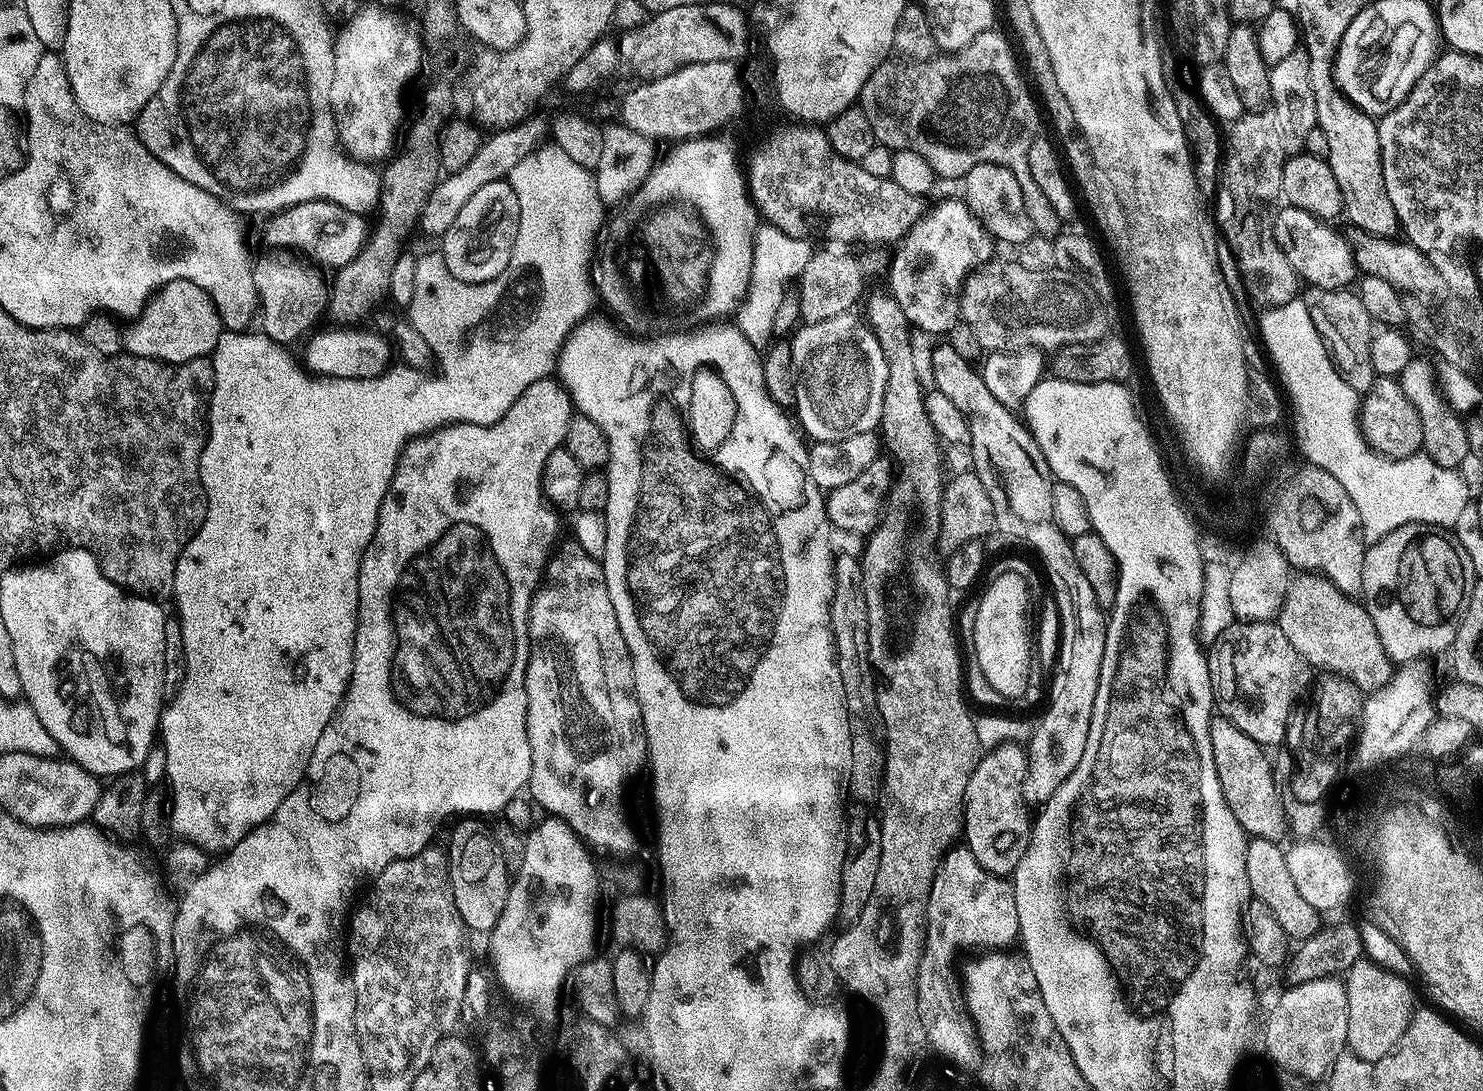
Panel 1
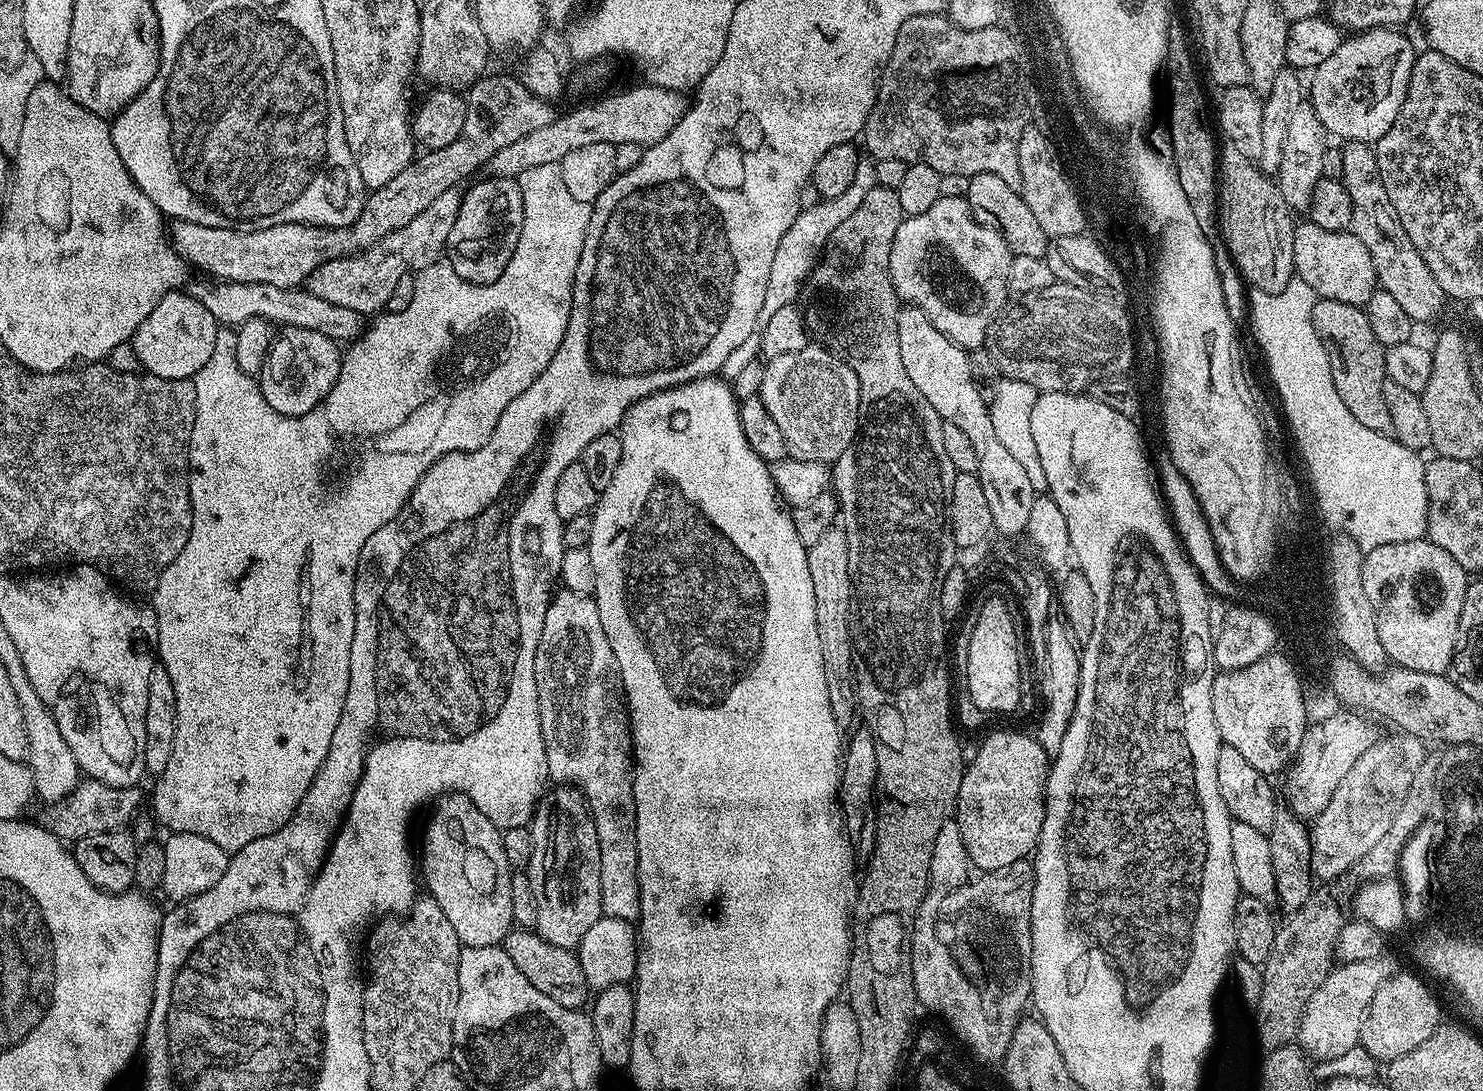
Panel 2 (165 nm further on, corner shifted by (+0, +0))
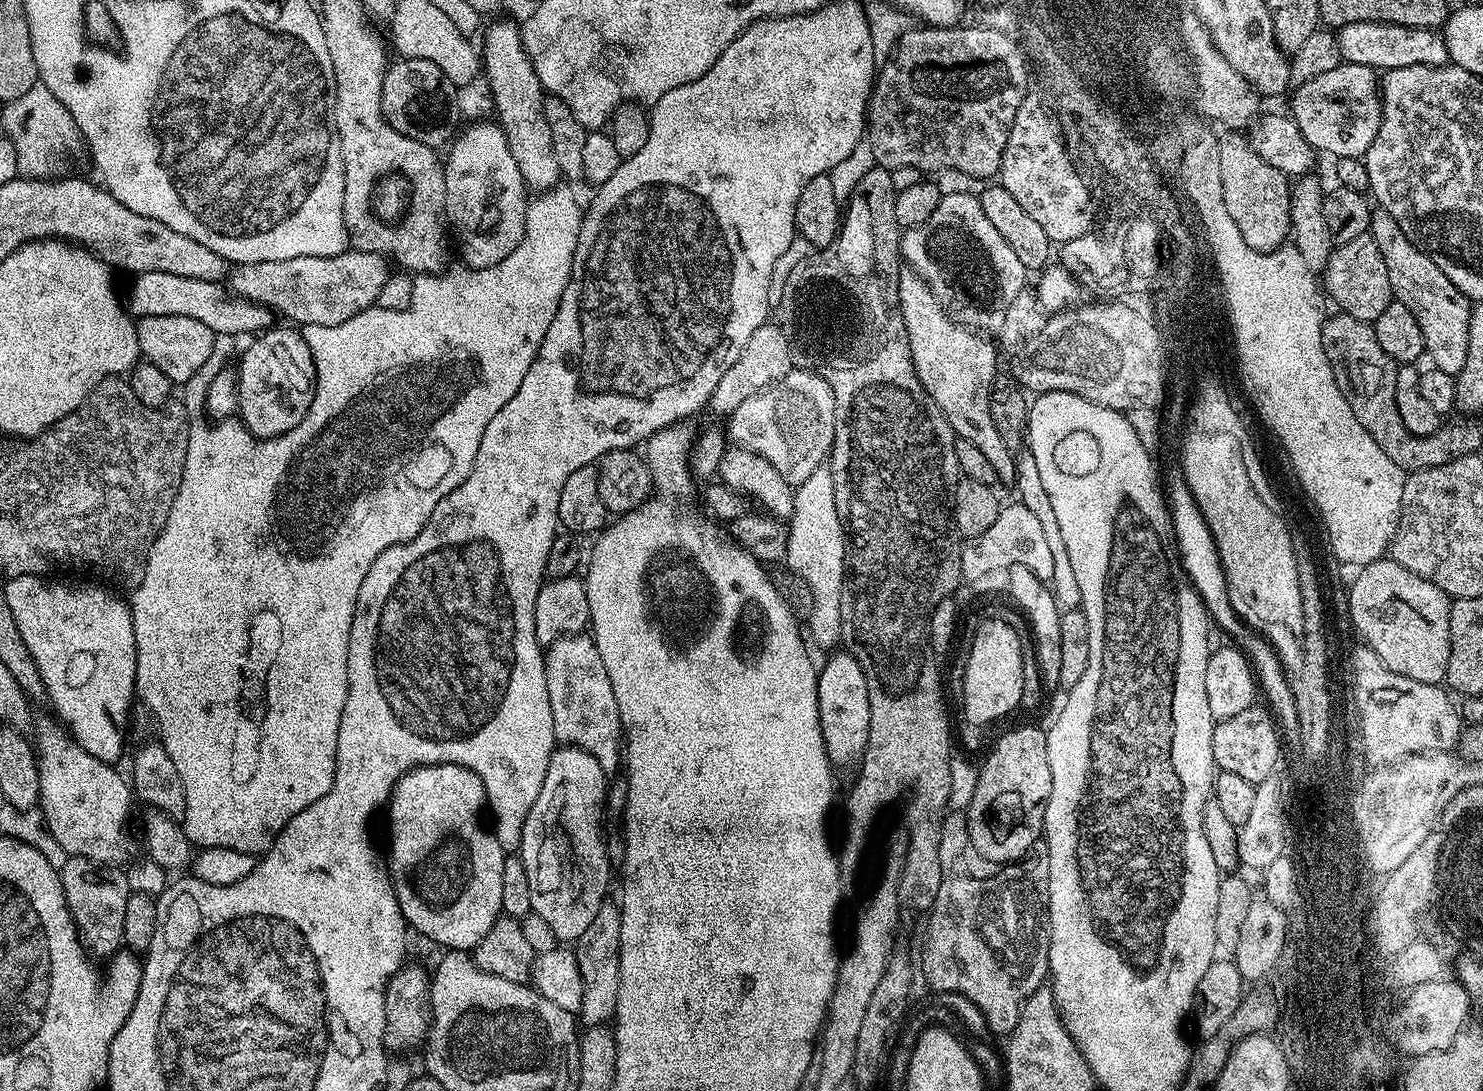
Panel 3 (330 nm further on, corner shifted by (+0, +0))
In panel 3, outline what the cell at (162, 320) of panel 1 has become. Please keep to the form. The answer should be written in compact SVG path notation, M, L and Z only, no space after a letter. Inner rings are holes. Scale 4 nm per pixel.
M185 316L139 317L136 333L141 357L147 363L158 366L158 370L162 370L162 374L166 374L166 378L170 378L176 386L183 386L190 378L194 378L194 374L203 372L209 367L208 359L211 358L212 351L216 348L216 340L218 340L217 333L212 332L210 326L198 322L198 318L186 318Z

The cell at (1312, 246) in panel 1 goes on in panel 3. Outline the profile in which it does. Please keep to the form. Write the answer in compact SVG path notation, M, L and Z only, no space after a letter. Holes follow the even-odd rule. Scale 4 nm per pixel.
M1371 234L1350 238L1350 242L1333 247L1332 253L1329 254L1328 264L1322 271L1322 288L1327 299L1329 301L1332 299L1340 307L1337 309L1343 315L1369 322L1375 322L1378 314L1382 314L1382 310L1386 310L1386 306L1394 300L1390 286L1390 274L1386 274L1386 258L1382 258L1382 250L1378 250L1378 242L1374 242Z

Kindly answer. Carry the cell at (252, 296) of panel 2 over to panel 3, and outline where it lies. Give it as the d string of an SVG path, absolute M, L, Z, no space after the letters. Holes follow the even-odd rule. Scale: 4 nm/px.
M142 272L135 277L132 289L126 296L126 307L133 317L142 316L185 316L198 318L210 330L217 334L225 332L228 336L236 336L239 332L260 334L273 327L274 312L265 304L255 304L243 296L223 292L221 285L214 280L198 278L182 278L169 272Z

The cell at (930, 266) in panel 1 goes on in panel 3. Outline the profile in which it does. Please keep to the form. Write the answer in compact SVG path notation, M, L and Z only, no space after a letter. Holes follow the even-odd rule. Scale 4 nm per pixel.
M952 192L941 195L938 210L918 226L907 229L900 237L900 254L907 267L913 268L930 286L938 302L953 320L967 324L985 334L996 334L1006 319L1011 302L1018 294L1025 291L1024 276L1026 269L1022 266L1018 254L1010 250L1010 242L1002 238L994 222L986 218L979 195L971 196L968 192Z

